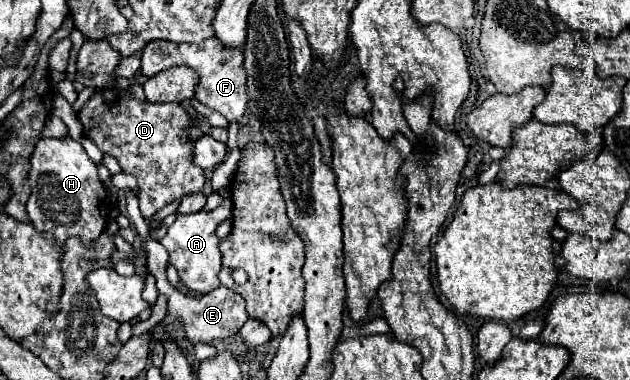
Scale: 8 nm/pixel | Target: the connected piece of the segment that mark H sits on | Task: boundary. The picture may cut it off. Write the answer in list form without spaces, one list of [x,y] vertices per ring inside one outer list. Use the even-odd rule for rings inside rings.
[[[41,139],[31,157],[29,173],[31,197],[27,213],[39,233],[51,233],[55,241],[65,243],[69,237],[81,237],[91,245],[105,229],[109,205],[107,191],[97,177],[97,167],[81,147],[81,143],[67,139]]]

